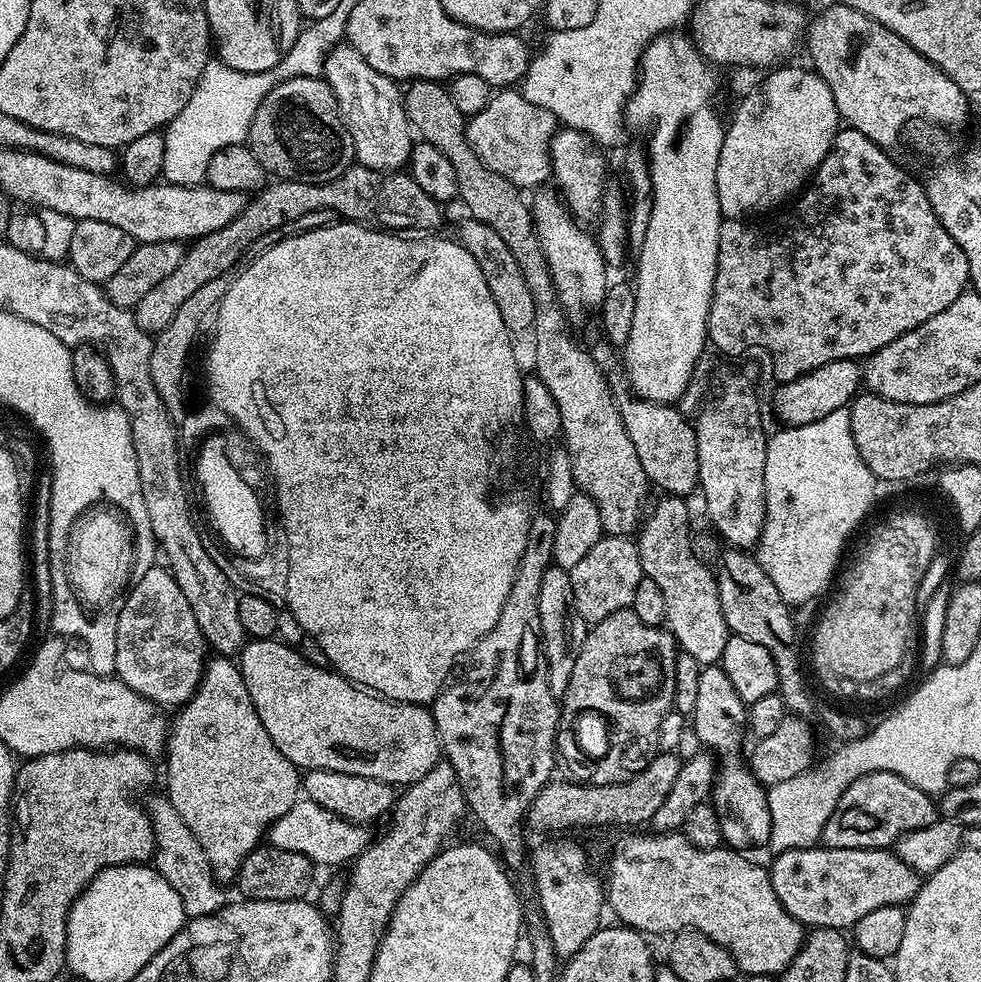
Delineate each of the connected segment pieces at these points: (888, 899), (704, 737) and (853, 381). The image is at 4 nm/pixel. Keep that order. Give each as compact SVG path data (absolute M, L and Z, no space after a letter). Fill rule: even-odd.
M813 846L811 848L795 848L794 850L778 852L775 853L774 859L776 859L776 861L770 864L770 875L772 877L772 885L774 886L774 894L778 894L778 902L782 902L785 910L787 910L799 924L805 925L809 929L851 929L852 925L858 922L858 918L862 918L865 914L870 914L882 906L890 906L891 904L897 906L907 905L916 897L922 883L921 873L916 872L910 866L906 866L906 862L902 862L902 858L898 858L895 851L886 848L829 848L827 846Z
M704 666L701 667L700 677L698 678L698 706L692 711L690 717L690 728L696 731L696 736L705 744L703 746L705 749L711 750L718 757L719 767L716 769L716 775L714 777L714 807L718 818L720 819L720 834L723 840L723 843L727 847L733 850L748 850L744 848L756 848L761 844L761 846L767 845L768 839L770 838L770 806L768 805L768 794L765 788L765 785L761 784L759 780L756 779L756 776L753 774L751 767L746 763L745 757L744 760L739 756L740 752L740 728L745 727L746 724L746 706L742 702L742 698L738 698L738 693L734 691L734 686L730 683L730 678L726 678L726 674L718 666Z
M855 359L826 362L826 366L810 370L802 378L780 384L772 400L772 408L781 425L790 428L806 426L810 422L818 422L818 418L826 418L826 414L834 414L834 410L848 408L861 388L862 368Z

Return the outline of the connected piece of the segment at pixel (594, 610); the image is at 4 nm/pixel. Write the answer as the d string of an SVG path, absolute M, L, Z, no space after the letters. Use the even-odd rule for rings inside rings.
M604 535L577 566L569 569L573 587L575 609L589 624L596 623L631 607L638 583L643 580L641 556L633 539L624 536Z

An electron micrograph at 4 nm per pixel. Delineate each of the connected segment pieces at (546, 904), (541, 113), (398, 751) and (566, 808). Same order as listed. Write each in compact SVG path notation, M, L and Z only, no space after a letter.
M560 840L557 844L540 844L536 849L531 849L530 852L530 868L532 864L532 884L536 887L536 900L540 903L540 909L538 909L539 915L542 917L542 923L545 928L548 929L548 937L550 938L550 942L554 946L554 950L556 951L557 957L567 958L573 956L574 954L578 954L578 950L582 950L582 946L586 946L586 942L589 938L596 933L597 928L601 927L602 920L600 920L600 915L603 912L606 912L606 888L602 883L601 877L600 880L595 876L594 873L588 872L588 856L583 852L582 849L579 848L576 844L567 844L566 841Z
M518 90L497 91L486 106L486 110L478 110L478 114L467 117L466 131L468 145L471 146L494 170L494 174L502 174L521 190L539 189L549 183L552 176L552 139L558 130L558 121L550 110L542 110L542 106L534 106L534 102L526 102L526 98Z
M279 638L249 639L238 653L238 663L246 690L250 690L250 702L254 702L254 710L258 710L262 726L266 726L266 734L274 738L274 746L278 746L278 750L301 770L334 770L374 778L393 786L407 786L418 782L418 778L426 778L426 774L442 760L436 723L431 711L423 704L385 700L383 696L351 684L335 670L306 662L301 652Z
M660 752L648 762L646 770L634 774L626 782L610 786L574 784L561 779L560 784L549 782L528 807L526 824L536 832L560 832L563 828L606 828L614 824L620 830L632 830L635 824L647 825L666 798L677 776L682 760L676 752Z

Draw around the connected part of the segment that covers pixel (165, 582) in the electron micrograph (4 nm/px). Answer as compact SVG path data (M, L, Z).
M153 566L138 578L138 582L128 589L124 605L118 614L116 627L116 663L115 675L130 690L142 694L146 699L153 700L161 706L176 704L183 706L196 692L200 679L204 677L206 663L206 645L202 630L198 630L198 622L194 618L194 610L190 610L190 602L186 602L186 594L178 590L178 582L172 577L171 571L164 566Z

